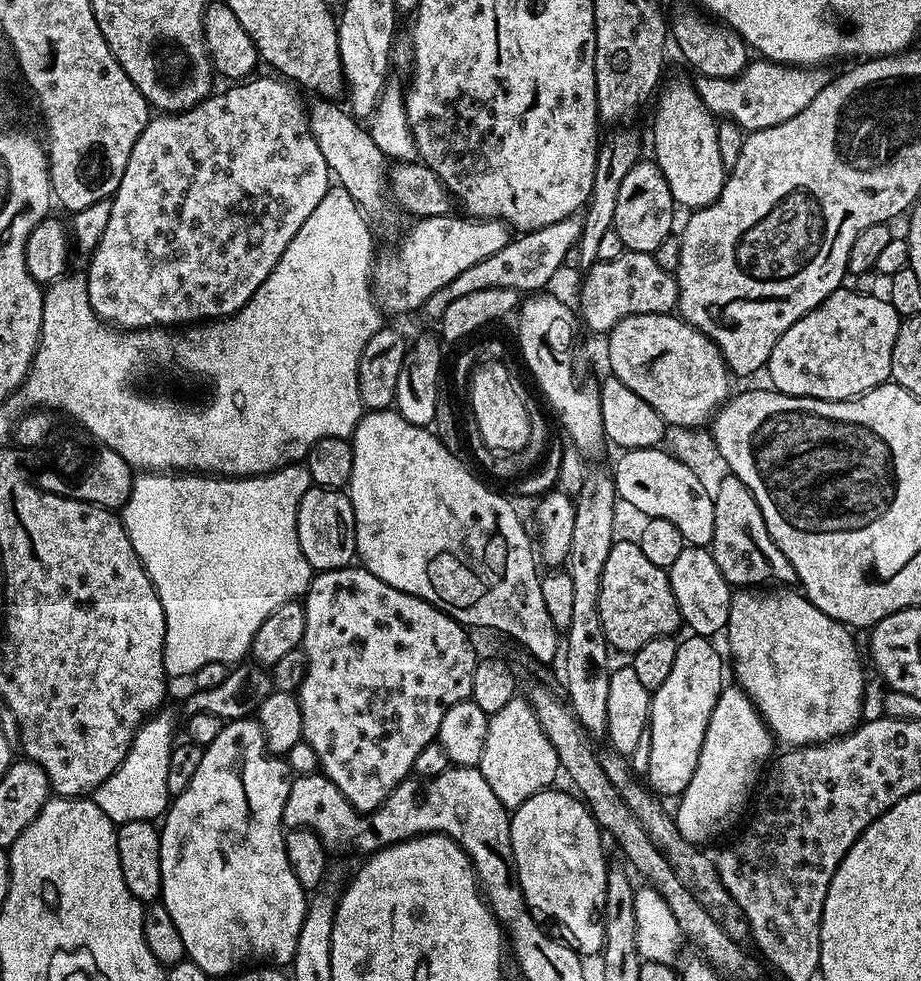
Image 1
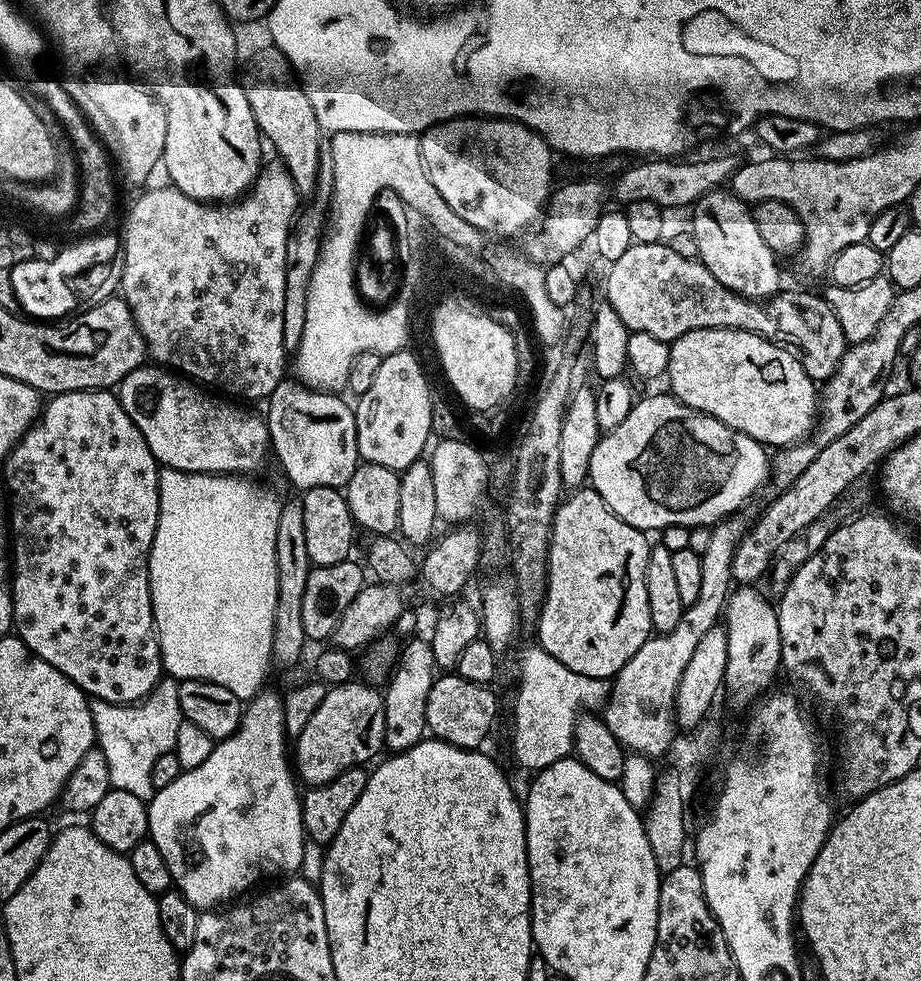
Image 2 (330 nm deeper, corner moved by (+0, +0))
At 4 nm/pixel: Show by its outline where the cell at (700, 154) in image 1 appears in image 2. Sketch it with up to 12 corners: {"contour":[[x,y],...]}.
{"contour":[[728,190],[691,212],[699,261],[750,300],[781,291],[778,256]]}

